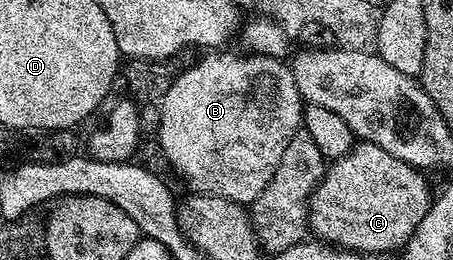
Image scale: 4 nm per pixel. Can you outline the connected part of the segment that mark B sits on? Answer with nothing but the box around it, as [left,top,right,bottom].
[160,49,302,205]

